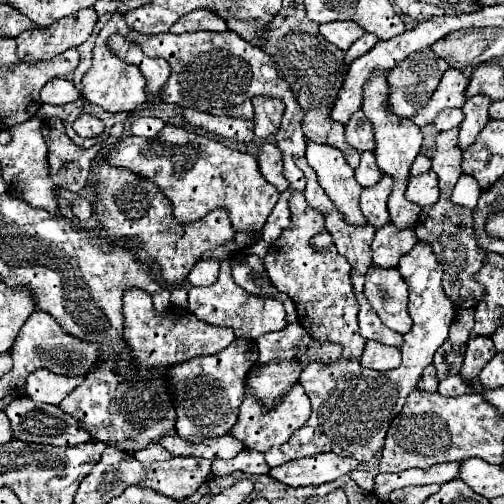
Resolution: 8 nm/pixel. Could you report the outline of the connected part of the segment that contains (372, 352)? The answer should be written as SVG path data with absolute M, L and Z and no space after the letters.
M366 341L360 363L362 363L362 367L376 369L376 371L396 369L400 365L400 349L382 345L378 341Z

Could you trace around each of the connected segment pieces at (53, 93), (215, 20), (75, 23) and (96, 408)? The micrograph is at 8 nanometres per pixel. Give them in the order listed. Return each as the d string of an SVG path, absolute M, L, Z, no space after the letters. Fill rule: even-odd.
M54 77L42 87L40 99L42 99L42 103L48 103L48 105L64 105L64 103L80 99L80 93L72 81Z
M196 9L192 13L186 13L171 28L173 34L190 33L190 31L228 31L226 21L222 21L218 15L214 15L208 9Z
M80 9L78 13L56 21L48 29L24 31L16 37L18 57L26 63L52 59L62 51L82 45L90 37L96 21L98 15L94 9Z
M128 289L124 293L124 343L130 349L130 373L128 375L120 375L116 371L116 361L118 357L106 359L98 369L92 369L84 383L80 383L68 397L64 397L64 401L60 403L60 409L68 415L72 415L74 419L78 419L78 423L92 433L92 441L102 441L108 445L118 445L120 451L124 453L134 453L140 449L150 447L152 443L158 443L164 435L170 435L170 431L176 425L176 411L174 411L174 401L168 393L168 387L164 383L164 379L168 377L168 371L172 365L176 363L184 363L192 357L200 357L200 355L216 355L218 351L222 351L224 347L228 347L234 341L234 333L232 329L226 327L214 327L208 325L200 319L196 319L196 315L192 315L186 309L174 307L170 305L168 311L156 311L152 297L144 291L144 289Z

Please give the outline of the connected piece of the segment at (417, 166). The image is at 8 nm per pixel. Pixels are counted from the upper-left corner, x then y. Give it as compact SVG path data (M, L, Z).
M422 149L420 151L420 155L416 157L416 161L414 161L414 165L412 165L412 177L416 177L416 175L420 175L420 173L426 173L428 169L430 169L430 157L426 155L426 149Z

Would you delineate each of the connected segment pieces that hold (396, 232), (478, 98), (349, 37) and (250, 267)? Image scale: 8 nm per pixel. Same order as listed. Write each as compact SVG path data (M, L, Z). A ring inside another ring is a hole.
M392 223L376 229L374 241L372 241L372 261L376 267L392 269L398 267L400 257L404 257L414 245L416 235L412 229L396 229Z
M474 95L468 97L462 111L464 111L464 121L460 125L460 147L468 149L474 139L478 137L478 133L484 129L484 125L488 123L488 107L490 107L488 97L484 95Z
M332 21L332 23L320 25L320 35L342 51L348 51L348 47L358 37L362 37L362 33L364 33L364 29L354 21Z
M254 243L252 247L240 249L232 257L232 277L234 277L236 285L240 285L242 289L246 289L252 295L280 299L288 313L288 323L292 323L298 319L296 307L294 307L292 299L288 299L288 295L280 293L268 279L268 275L264 271L264 263L262 263L262 257L266 255L266 251L268 251L268 243Z

